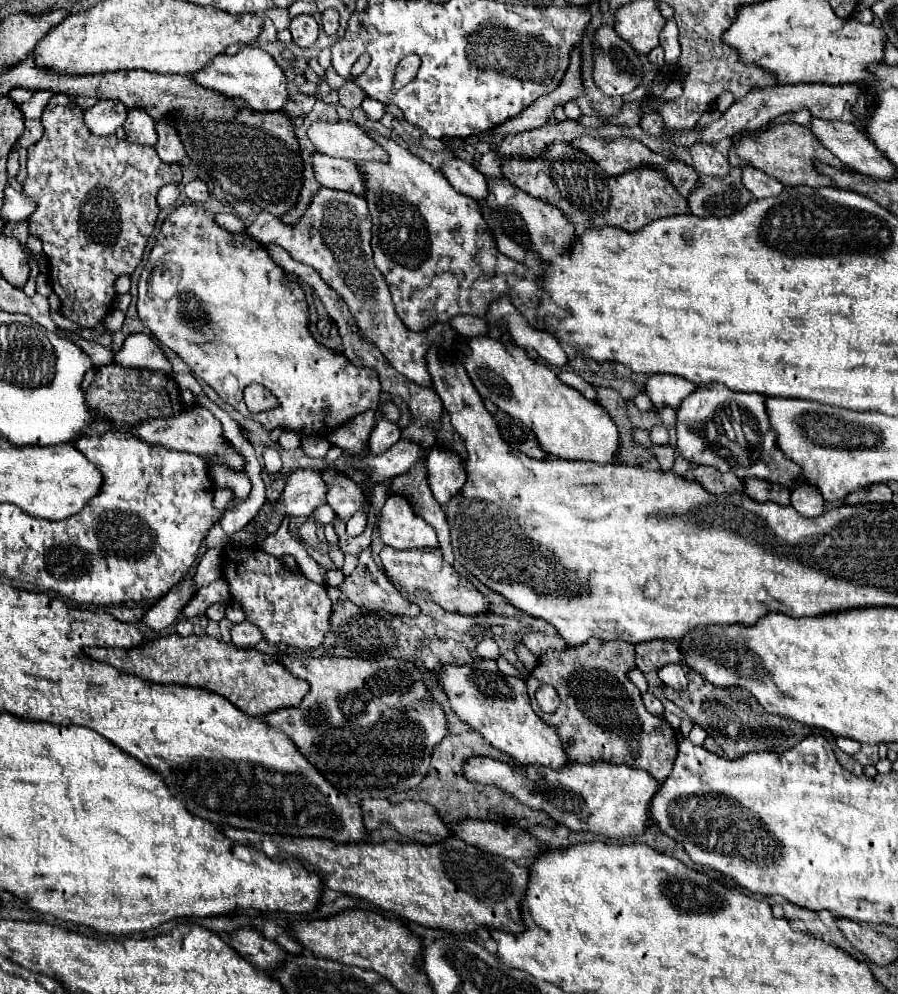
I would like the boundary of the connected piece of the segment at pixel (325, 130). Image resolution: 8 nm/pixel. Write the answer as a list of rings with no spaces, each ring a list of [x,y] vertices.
[[[315,121],[307,133],[317,151],[329,157],[353,159],[357,163],[387,161],[387,153],[383,153],[383,147],[379,147],[379,143],[375,143],[367,135],[367,131],[353,121]]]

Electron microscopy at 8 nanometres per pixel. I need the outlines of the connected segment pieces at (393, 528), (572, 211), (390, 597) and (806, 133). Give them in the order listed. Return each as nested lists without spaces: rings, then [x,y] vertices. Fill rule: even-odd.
[[[389,495],[381,511],[381,539],[395,549],[437,547],[435,529],[417,517],[401,495]]]
[[[553,143],[537,159],[503,161],[505,177],[519,189],[539,197],[563,211],[575,225],[619,227],[635,233],[655,219],[669,215],[689,215],[687,199],[669,183],[665,171],[657,167],[637,167],[619,177],[609,177],[597,163],[569,143]]]
[[[371,547],[363,549],[355,571],[341,583],[341,589],[359,607],[385,609],[393,615],[415,617],[421,613],[419,605],[405,599],[393,583],[381,573],[381,567],[371,557]]]
[[[781,123],[775,125],[769,131],[753,131],[747,133],[745,139],[735,143],[737,155],[745,159],[749,165],[765,171],[767,175],[779,179],[783,185],[807,185],[807,187],[837,187],[833,179],[821,175],[815,169],[815,161],[833,165],[837,169],[849,169],[843,165],[831,151],[825,151],[825,147],[819,143],[819,139],[813,137],[813,133],[807,127],[795,125],[795,123]]]

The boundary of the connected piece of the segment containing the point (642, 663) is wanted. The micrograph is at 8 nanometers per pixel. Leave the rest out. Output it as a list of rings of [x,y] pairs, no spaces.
[[[653,639],[635,645],[635,661],[637,667],[643,673],[649,673],[653,669],[661,669],[669,663],[683,663],[683,653],[679,651],[679,645],[667,639]]]

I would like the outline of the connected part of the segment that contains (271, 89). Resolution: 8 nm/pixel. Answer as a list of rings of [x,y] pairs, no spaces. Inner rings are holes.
[[[249,45],[233,57],[227,53],[215,55],[215,59],[211,59],[211,63],[201,71],[193,73],[193,77],[201,87],[215,89],[233,99],[241,99],[255,111],[281,111],[287,101],[287,77],[281,73],[281,67],[269,53]]]

